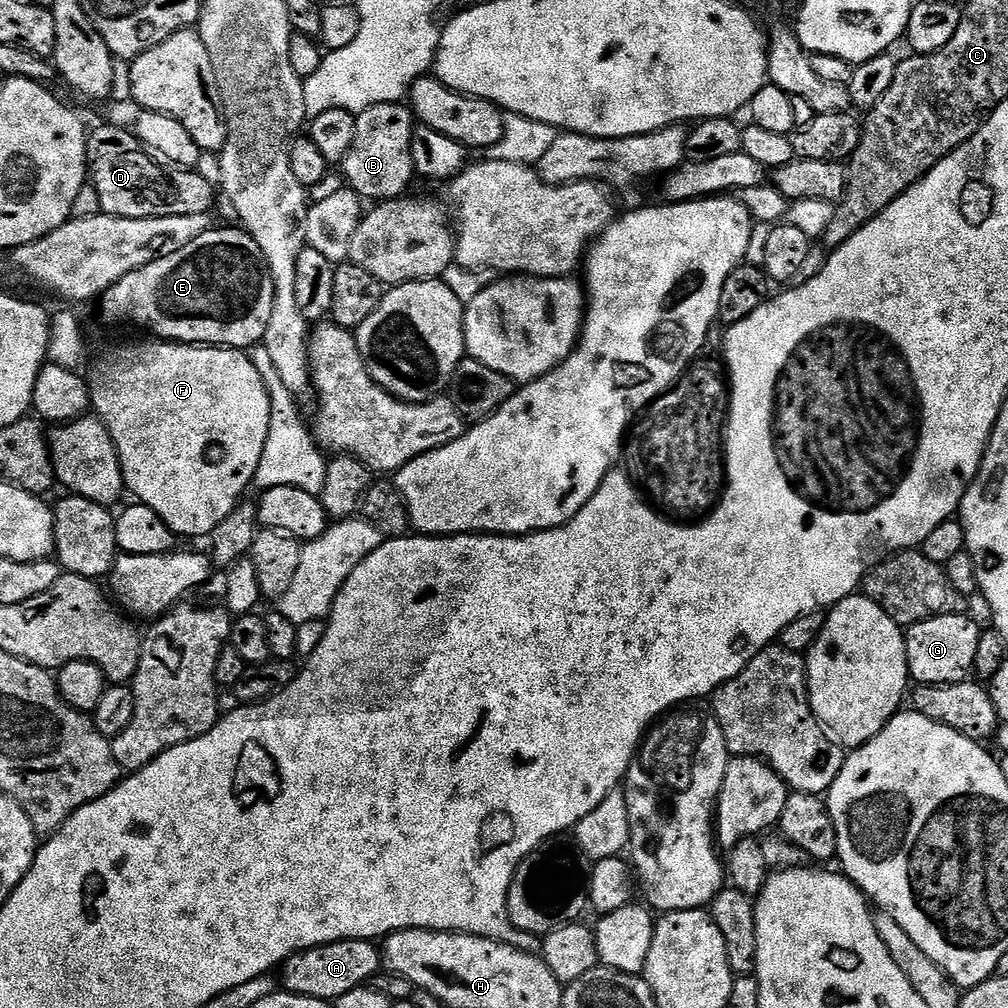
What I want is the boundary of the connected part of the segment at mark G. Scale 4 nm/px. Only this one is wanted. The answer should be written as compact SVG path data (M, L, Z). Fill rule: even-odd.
M968 614L935 616L907 629L904 641L908 674L917 685L957 684L973 675L974 658L978 655L978 638L982 628L970 617Z

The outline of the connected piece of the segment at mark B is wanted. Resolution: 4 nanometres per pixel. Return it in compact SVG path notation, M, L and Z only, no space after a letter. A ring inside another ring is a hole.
M404 102L370 106L359 113L354 126L354 142L350 142L350 154L346 154L342 162L347 187L365 201L401 199L414 181L416 167L412 157L412 132L416 127L418 124L412 109Z

